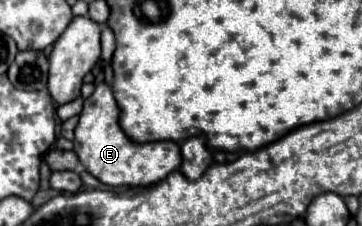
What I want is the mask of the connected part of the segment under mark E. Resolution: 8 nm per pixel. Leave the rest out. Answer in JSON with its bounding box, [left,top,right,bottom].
[75,84,181,186]

